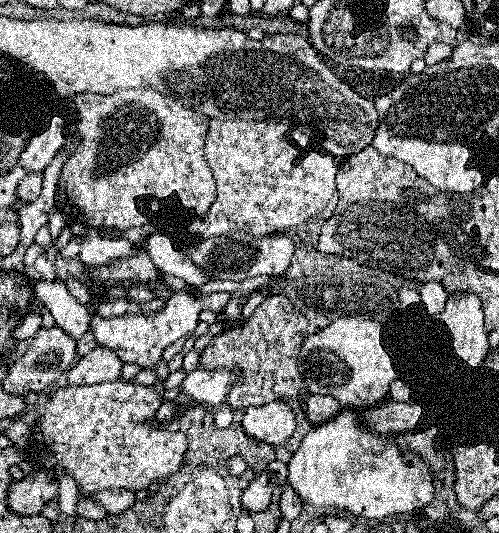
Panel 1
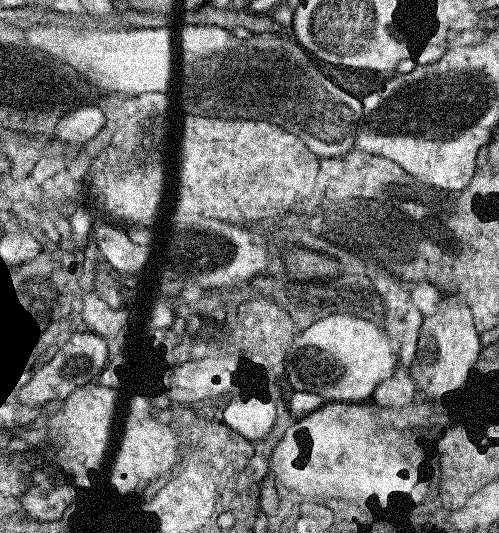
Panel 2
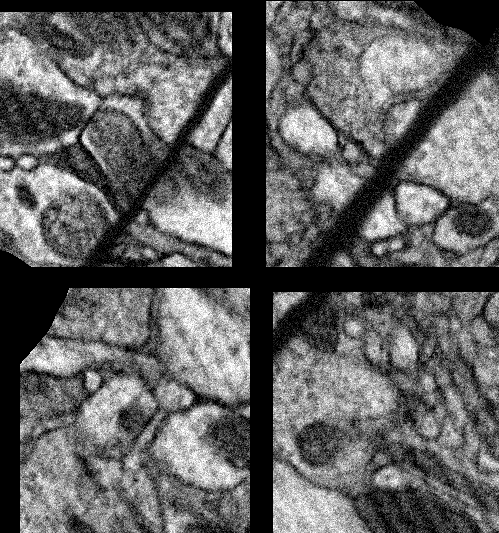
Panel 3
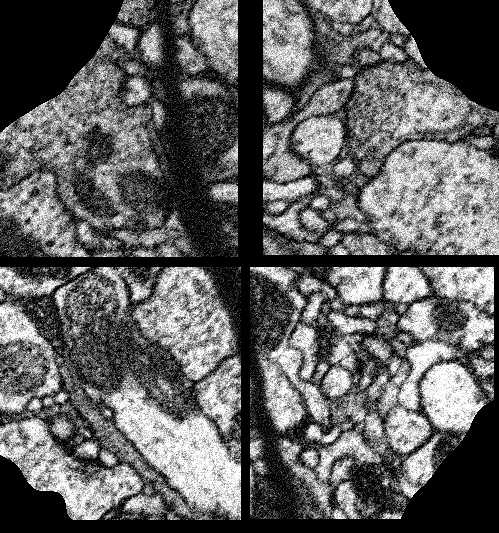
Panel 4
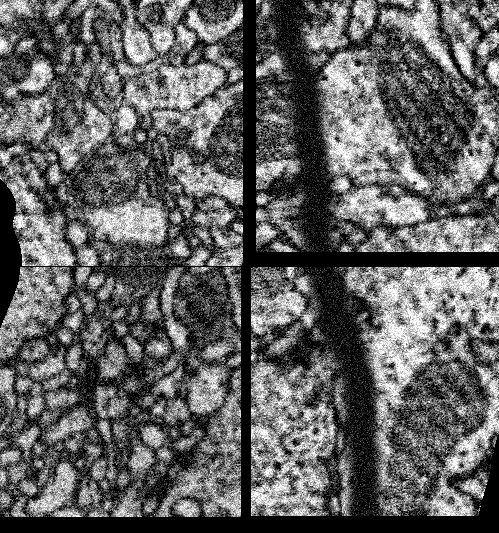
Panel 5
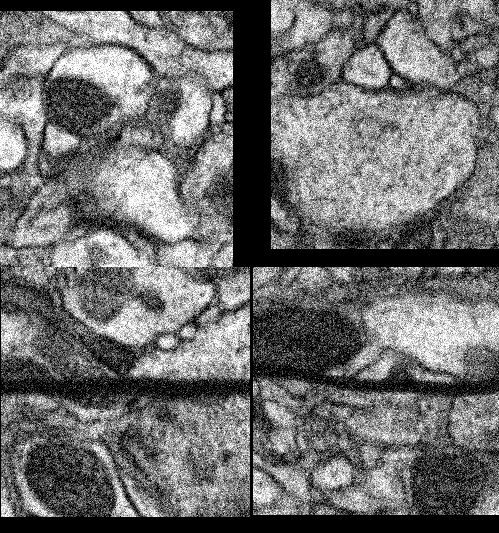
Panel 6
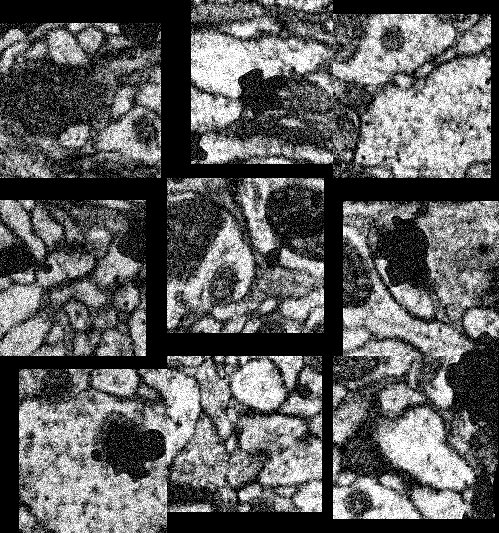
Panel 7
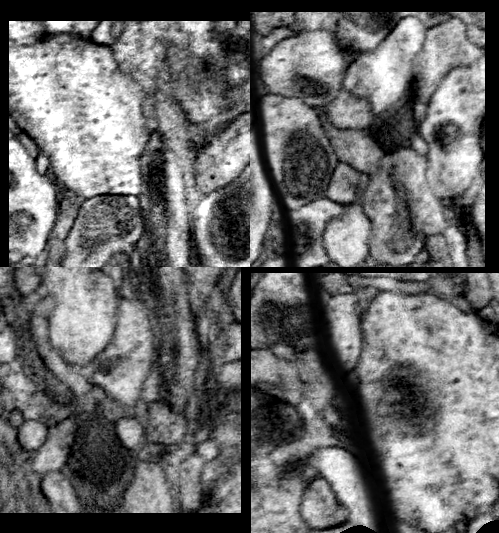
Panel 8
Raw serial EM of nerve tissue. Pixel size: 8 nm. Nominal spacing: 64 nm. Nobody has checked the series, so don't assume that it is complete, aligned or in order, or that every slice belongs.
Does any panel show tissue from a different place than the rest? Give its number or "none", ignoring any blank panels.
5

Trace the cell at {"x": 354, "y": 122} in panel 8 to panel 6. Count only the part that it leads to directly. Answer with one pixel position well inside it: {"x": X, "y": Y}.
{"x": 131, "y": 137}

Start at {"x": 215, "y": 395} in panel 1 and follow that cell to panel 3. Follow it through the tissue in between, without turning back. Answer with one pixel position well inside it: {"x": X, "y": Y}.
{"x": 336, "y": 186}

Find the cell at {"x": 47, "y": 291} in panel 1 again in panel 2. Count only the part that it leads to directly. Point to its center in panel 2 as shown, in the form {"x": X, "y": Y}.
{"x": 104, "y": 320}

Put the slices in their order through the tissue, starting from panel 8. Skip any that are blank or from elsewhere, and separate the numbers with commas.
8, 7, 6, 4, 3, 2, 1

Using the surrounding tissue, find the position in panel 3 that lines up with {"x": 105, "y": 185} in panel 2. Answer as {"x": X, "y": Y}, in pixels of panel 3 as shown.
{"x": 394, "y": 412}

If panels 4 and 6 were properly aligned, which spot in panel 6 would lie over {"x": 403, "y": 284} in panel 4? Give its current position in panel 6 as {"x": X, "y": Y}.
{"x": 367, "y": 67}

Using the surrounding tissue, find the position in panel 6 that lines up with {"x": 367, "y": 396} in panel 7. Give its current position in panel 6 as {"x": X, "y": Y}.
{"x": 103, "y": 145}

